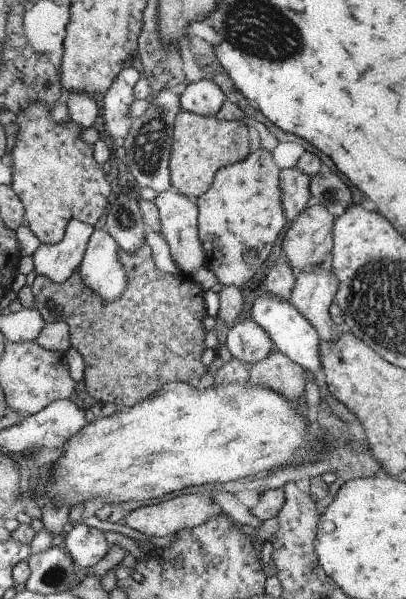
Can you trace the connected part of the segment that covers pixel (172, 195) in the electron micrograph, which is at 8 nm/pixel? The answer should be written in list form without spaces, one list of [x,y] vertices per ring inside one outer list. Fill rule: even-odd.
[[[169,189],[165,193],[159,193],[151,203],[155,203],[155,207],[159,211],[159,219],[161,219],[161,233],[159,235],[169,245],[169,253],[171,253],[173,263],[177,265],[181,275],[191,277],[199,265],[205,265],[203,247],[197,239],[197,205],[195,205],[195,199],[189,199],[185,195],[179,195],[179,191]]]

